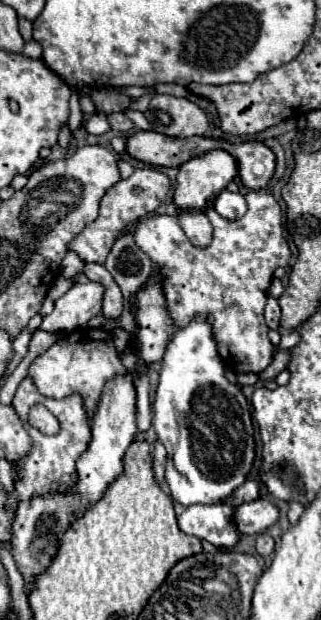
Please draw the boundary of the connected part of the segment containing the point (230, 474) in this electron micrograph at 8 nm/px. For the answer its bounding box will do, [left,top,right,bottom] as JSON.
[153,314,255,506]

